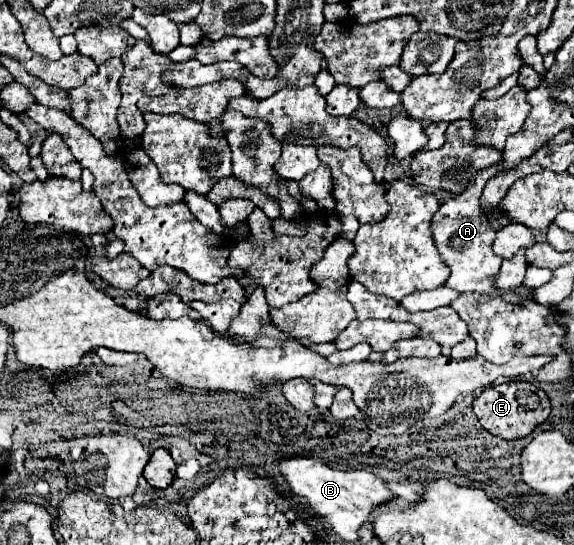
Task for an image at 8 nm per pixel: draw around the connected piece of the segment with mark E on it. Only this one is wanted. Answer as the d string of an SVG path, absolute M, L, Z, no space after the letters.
M506 382L500 386L488 386L472 404L480 424L494 436L504 440L516 440L528 436L550 414L550 400L546 392L530 382Z

